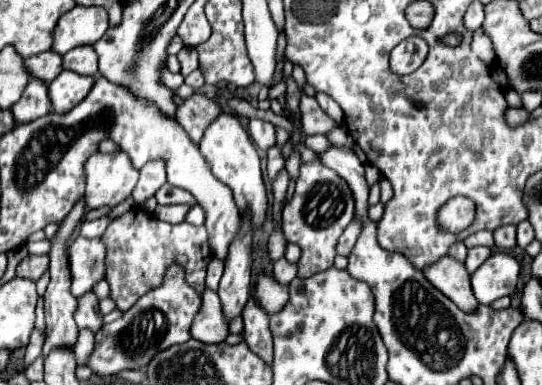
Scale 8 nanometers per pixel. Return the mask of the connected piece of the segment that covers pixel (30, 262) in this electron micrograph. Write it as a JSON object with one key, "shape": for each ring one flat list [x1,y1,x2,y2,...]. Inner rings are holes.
{"shape":[[29,255,17,265,17,277,37,281,49,267,49,255]]}

